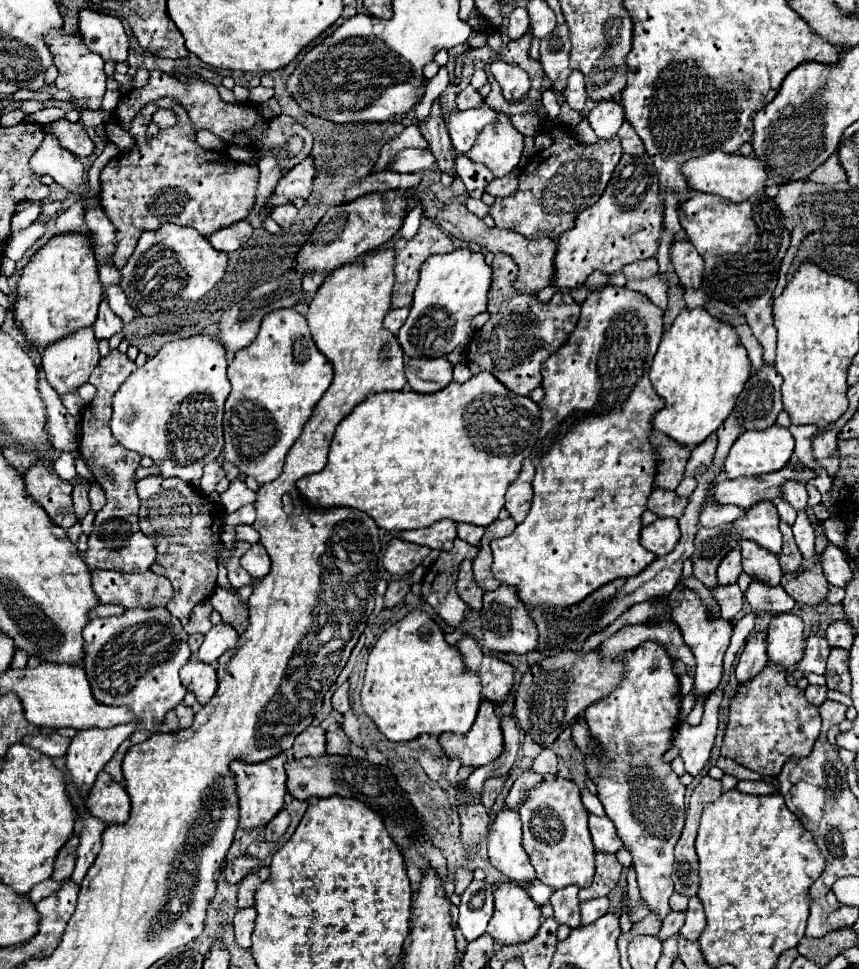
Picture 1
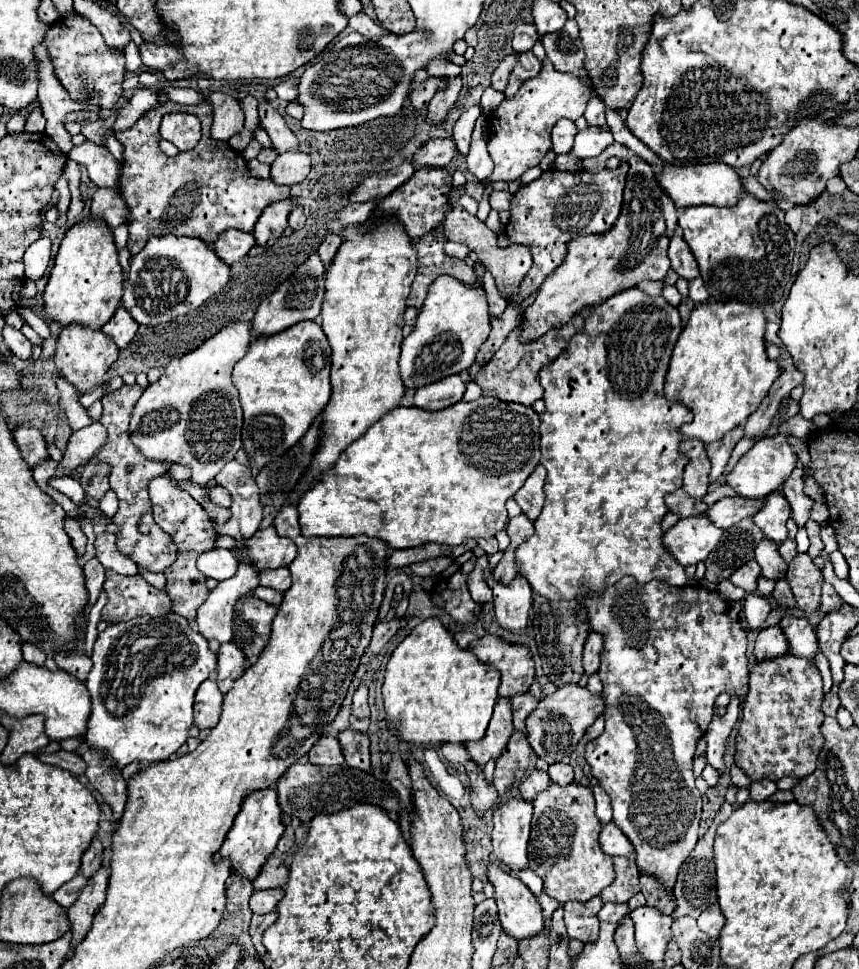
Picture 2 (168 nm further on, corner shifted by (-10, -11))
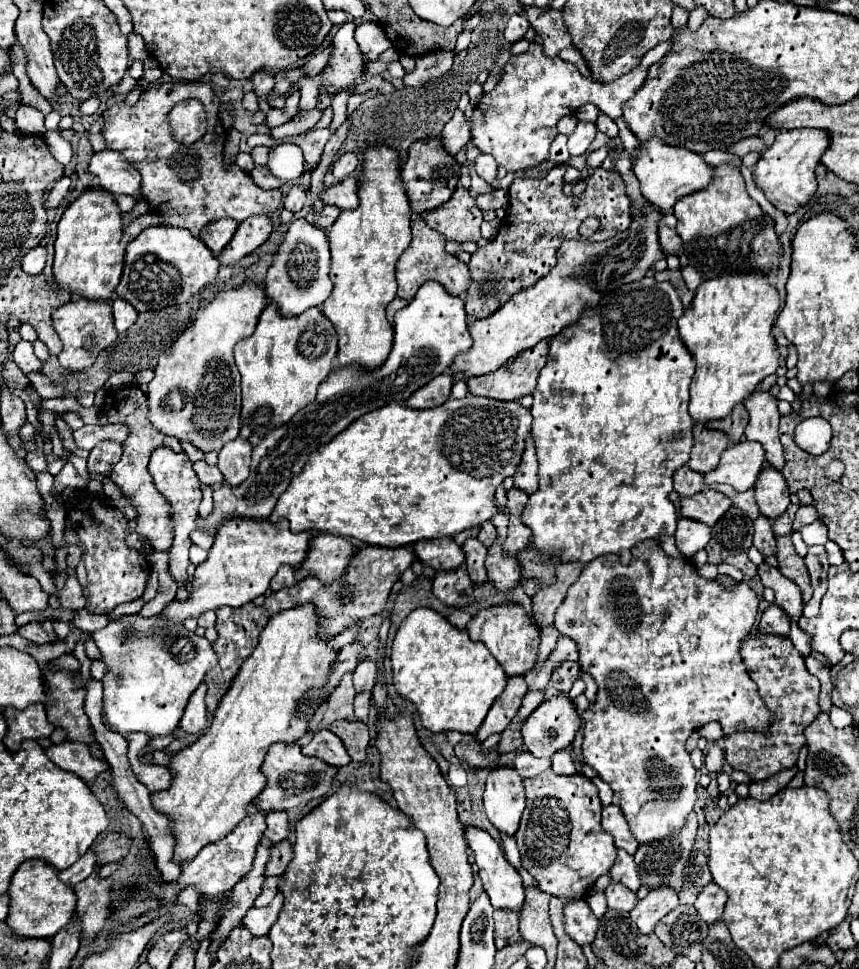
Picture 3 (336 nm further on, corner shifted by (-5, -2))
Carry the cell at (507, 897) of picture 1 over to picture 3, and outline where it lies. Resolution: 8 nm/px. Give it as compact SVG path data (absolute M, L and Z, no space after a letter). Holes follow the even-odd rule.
M471 826L465 830L465 836L467 836L467 842L475 854L475 864L479 866L479 878L483 880L483 888L489 894L493 908L519 912L523 906L523 900L525 900L525 888L523 888L523 880L521 880L519 872L507 862L503 850L487 832Z

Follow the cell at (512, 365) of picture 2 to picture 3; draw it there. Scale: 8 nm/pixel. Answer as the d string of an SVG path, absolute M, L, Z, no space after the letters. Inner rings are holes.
M543 340L531 350L525 350L511 358L511 362L499 366L499 370L469 378L469 392L495 400L521 400L535 390L539 370L547 362L547 350L549 340Z

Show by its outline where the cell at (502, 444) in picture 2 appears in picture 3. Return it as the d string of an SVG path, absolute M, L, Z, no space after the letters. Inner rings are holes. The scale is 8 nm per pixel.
M467 394L461 400L449 398L445 404L437 406L437 408L429 408L429 410L415 410L409 408L405 404L397 404L391 402L387 406L383 406L381 410L373 410L369 414L363 414L361 418L357 418L351 426L347 426L347 430L339 432L339 436L335 436L331 442L327 442L325 446L317 448L311 452L303 472L299 476L295 476L287 488L287 492L283 492L279 496L279 502L275 504L275 510L271 514L273 522L277 522L279 516L289 520L289 528L293 532L331 532L331 534L339 534L339 536L349 536L349 538L357 538L365 544L375 544L375 546L385 546L385 548L399 548L405 544L413 544L419 540L433 540L433 538L445 538L445 536L455 536L457 532L483 524L487 520L491 520L497 514L497 506L495 506L495 490L497 486L507 478L513 476L521 456L523 456L523 446L525 446L525 438L531 432L531 410L521 406L519 402L499 402L493 398L479 398L473 394Z

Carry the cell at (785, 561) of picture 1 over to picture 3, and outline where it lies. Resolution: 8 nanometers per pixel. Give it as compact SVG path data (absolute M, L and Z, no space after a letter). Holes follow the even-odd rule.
M789 504L789 508L777 518L777 520L773 520L771 524L773 524L773 532L775 532L775 536L779 538L779 536L783 536L783 534L791 534L791 526L793 526L793 520L795 520L795 512L797 512L797 504Z

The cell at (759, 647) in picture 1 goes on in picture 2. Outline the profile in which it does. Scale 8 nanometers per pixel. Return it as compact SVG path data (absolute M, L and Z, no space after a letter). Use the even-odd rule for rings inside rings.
M780 625L764 627L764 629L758 633L756 647L754 647L754 655L756 655L758 661L784 655L786 651L788 651L788 641L786 641L786 635L784 635L784 631L780 629Z

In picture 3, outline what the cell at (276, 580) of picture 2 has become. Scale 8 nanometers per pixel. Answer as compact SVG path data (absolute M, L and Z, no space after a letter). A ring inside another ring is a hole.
M281 566L275 574L275 578L271 580L271 590L277 592L281 588L287 588L287 586L293 586L297 580L295 580L295 574L293 574L293 568L291 566Z

